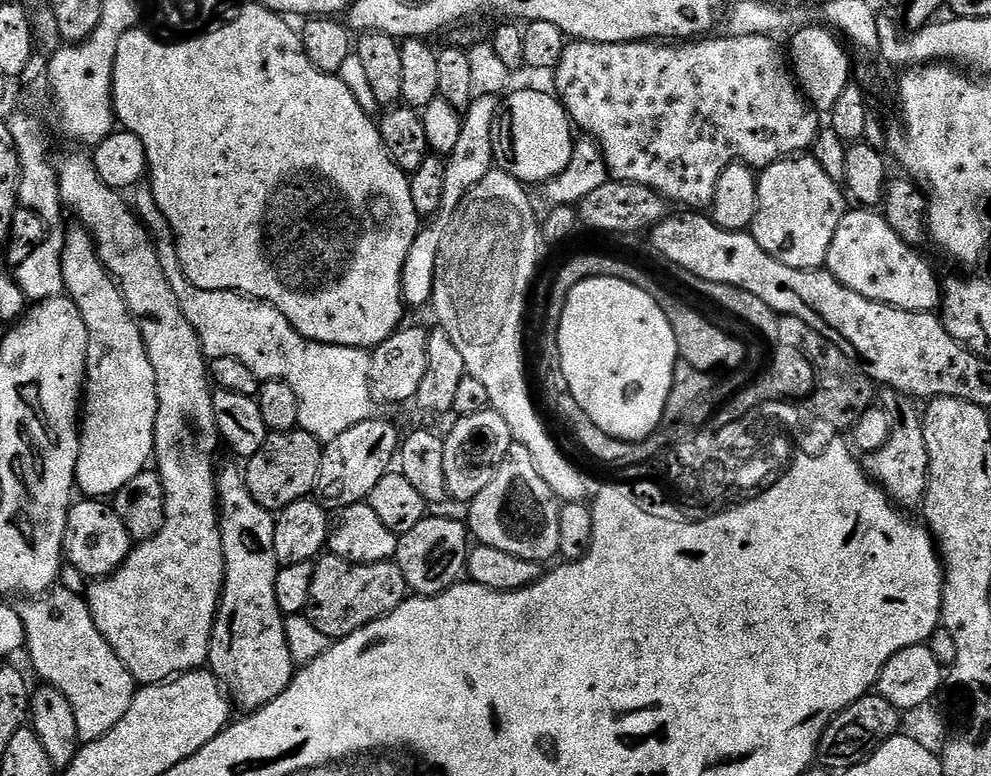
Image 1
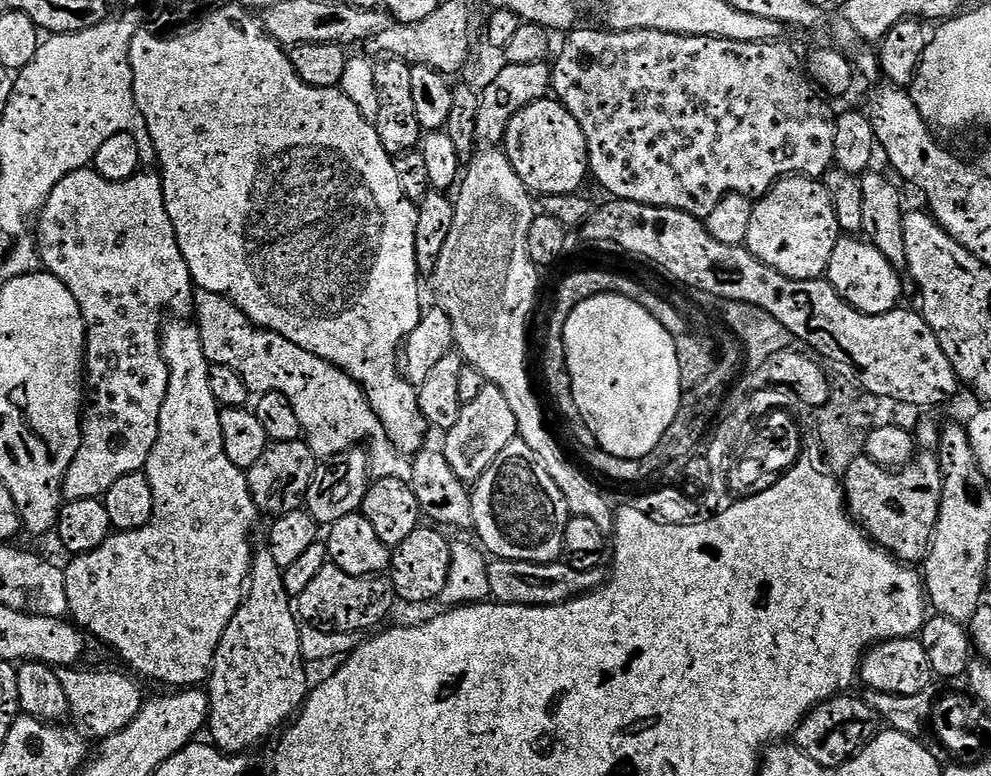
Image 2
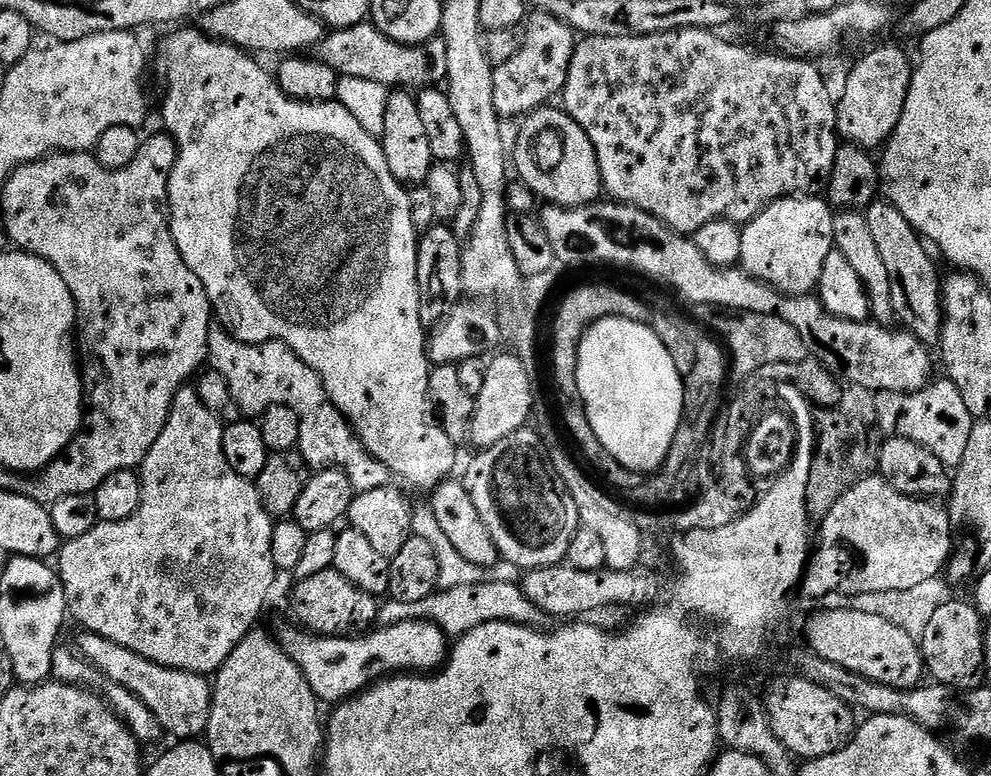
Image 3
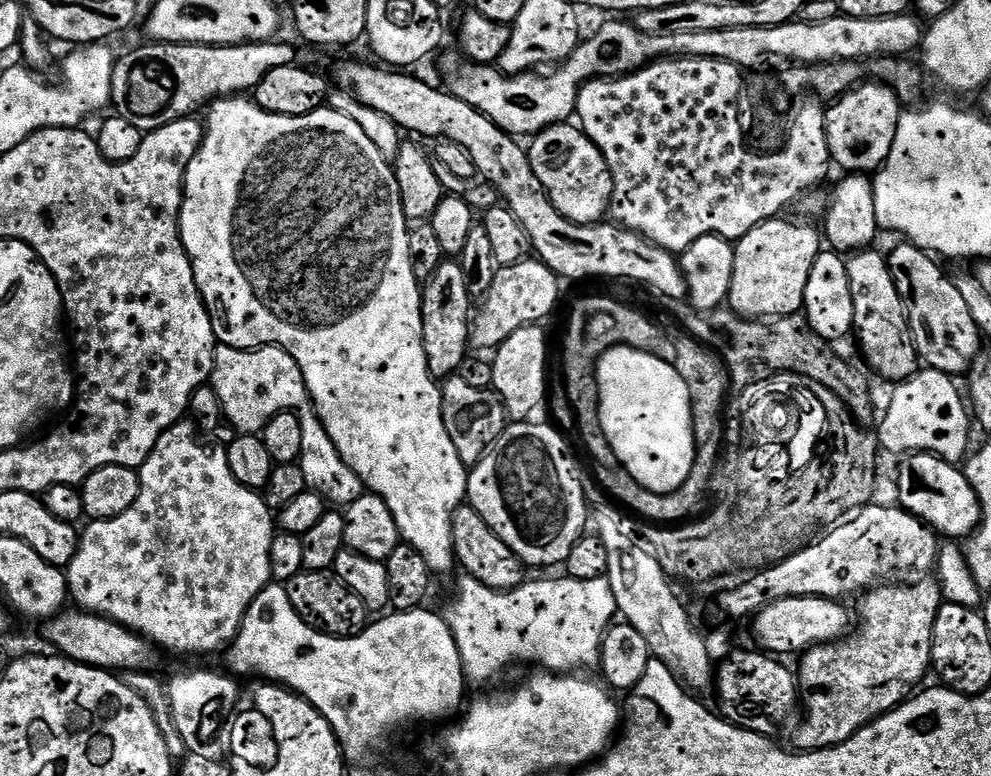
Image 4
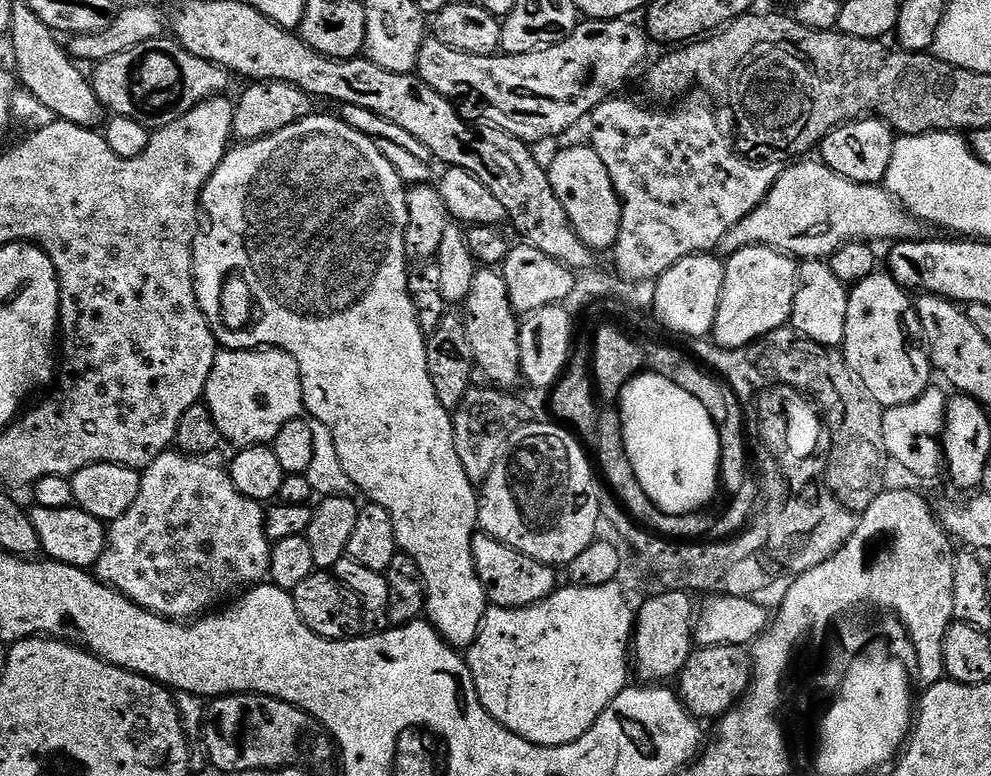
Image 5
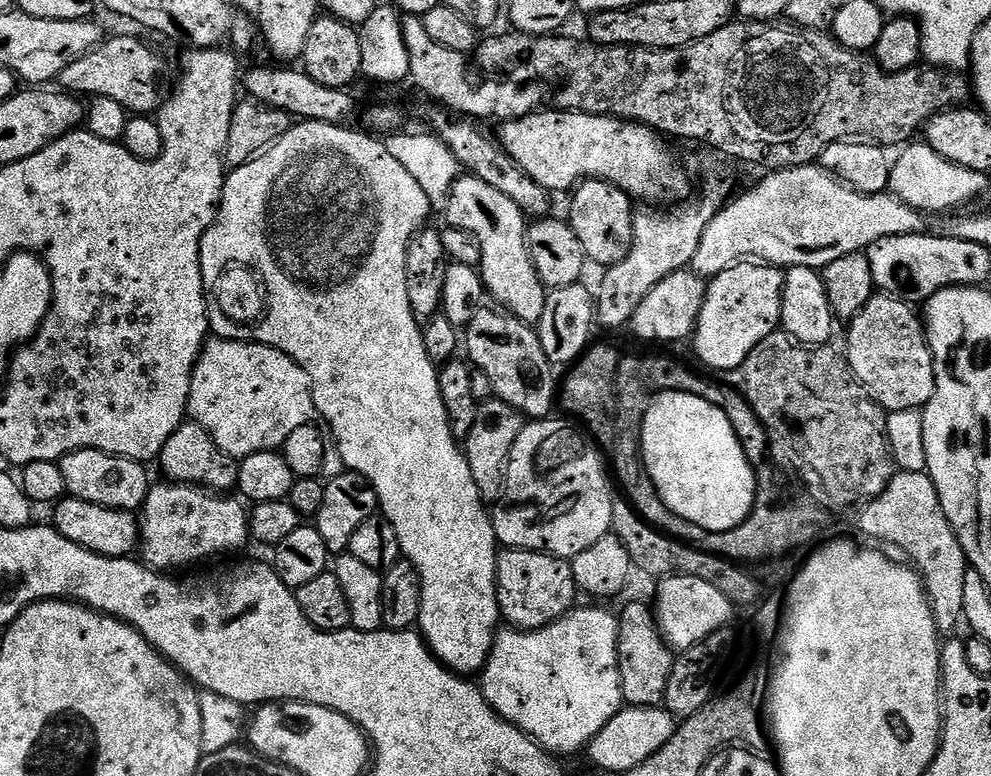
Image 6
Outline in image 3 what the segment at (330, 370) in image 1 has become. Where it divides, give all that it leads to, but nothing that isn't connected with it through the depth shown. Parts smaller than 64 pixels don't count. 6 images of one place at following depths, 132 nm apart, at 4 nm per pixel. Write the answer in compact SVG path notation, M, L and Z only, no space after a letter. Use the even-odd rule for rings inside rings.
M213 327L208 335L208 360L211 367L226 382L230 382L230 392L238 402L241 413L248 418L259 418L270 406L290 406L300 419L300 443L298 451L304 455L309 466L317 469L340 468L350 478L352 489L358 492L378 490L378 486L393 479L392 471L382 462L374 459L364 449L348 419L333 406L324 389L318 373L302 358L298 358L286 345L243 344L235 340L223 328ZM317 464L317 465L316 465Z

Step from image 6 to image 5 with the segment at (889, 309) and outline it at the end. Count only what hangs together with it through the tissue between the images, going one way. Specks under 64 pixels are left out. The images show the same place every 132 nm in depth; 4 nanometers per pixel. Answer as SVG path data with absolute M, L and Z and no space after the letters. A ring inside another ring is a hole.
M877 270L857 284L851 285L846 306L846 334L842 351L850 370L854 370L858 378L862 378L874 402L878 402L886 410L894 406L906 406L906 402L914 402L933 383L932 359L928 357L922 322L920 315L916 313L913 297L893 276L889 276L887 271Z

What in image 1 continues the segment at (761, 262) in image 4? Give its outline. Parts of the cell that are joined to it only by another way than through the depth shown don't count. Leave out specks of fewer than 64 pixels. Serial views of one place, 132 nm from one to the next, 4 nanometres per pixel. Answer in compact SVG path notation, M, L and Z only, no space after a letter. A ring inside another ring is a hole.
M797 154L788 156L784 160L779 160L763 169L759 173L758 194L760 195L760 205L756 211L756 217L751 226L752 237L758 242L758 246L762 246L762 250L766 250L766 254L770 254L774 258L778 258L778 262L782 262L782 266L794 266L794 270L820 270L828 263L828 255L830 254L830 242L834 242L834 230L838 230L838 222L842 222L846 211L846 192L841 185L834 182L834 178L830 178L830 174L826 174L826 170L822 170L822 166L818 166L818 162L810 154Z

